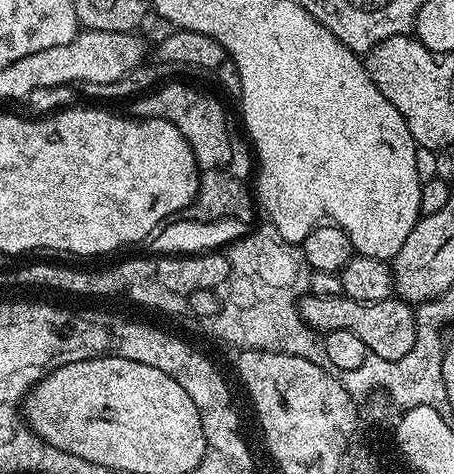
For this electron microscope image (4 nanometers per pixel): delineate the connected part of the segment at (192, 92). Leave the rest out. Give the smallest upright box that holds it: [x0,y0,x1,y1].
[132,82,234,161]

